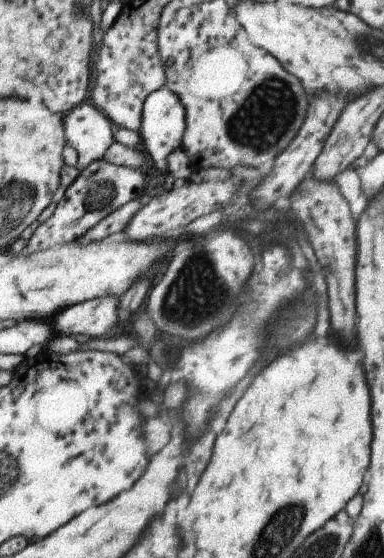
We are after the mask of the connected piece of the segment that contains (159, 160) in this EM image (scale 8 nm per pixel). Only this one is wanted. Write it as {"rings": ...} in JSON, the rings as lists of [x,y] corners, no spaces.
{"rings":[[[166,86],[153,92],[146,99],[143,123],[140,130],[143,138],[143,147],[147,155],[152,158],[154,166],[164,173],[168,172],[168,156],[176,148],[182,148],[183,146],[183,138],[187,127],[186,113],[186,107],[182,99]]]}

